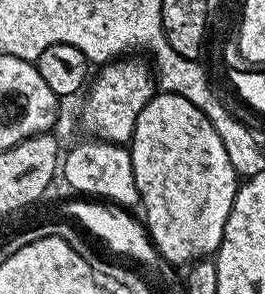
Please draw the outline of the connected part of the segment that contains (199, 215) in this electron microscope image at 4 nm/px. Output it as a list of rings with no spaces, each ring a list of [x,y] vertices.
[[[156,93],[147,102],[145,109],[141,109],[141,117],[137,117],[129,150],[133,161],[133,177],[137,181],[141,200],[141,211],[147,214],[147,234],[151,236],[159,254],[168,264],[185,263],[184,265],[214,256],[223,240],[225,221],[233,209],[237,176],[233,165],[229,165],[229,153],[225,153],[221,137],[217,137],[217,129],[213,129],[205,113],[201,113],[197,105],[185,101],[185,97]]]

